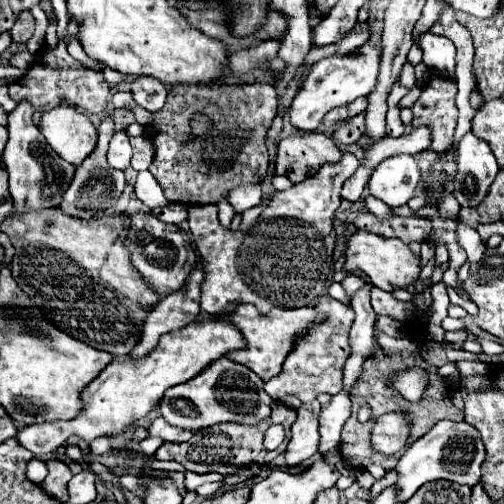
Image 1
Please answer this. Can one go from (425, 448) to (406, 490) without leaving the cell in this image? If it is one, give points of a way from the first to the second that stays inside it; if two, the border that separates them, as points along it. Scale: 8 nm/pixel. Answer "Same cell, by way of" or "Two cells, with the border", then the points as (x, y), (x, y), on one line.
Same cell, by way of (421, 469)

